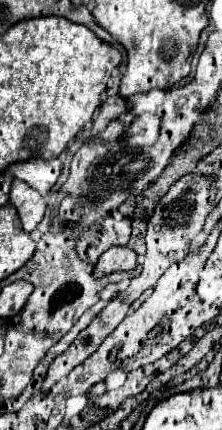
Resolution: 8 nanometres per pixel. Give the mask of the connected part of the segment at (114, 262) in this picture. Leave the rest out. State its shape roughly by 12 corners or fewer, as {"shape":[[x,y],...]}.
{"shape":[[111,247],[95,263],[95,277],[137,267],[137,253]]}

